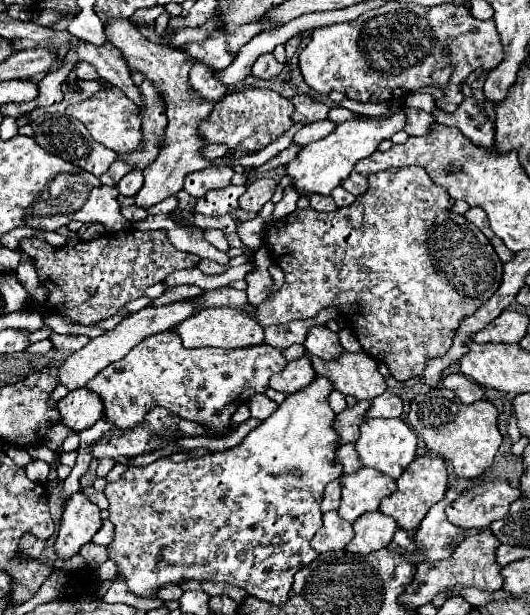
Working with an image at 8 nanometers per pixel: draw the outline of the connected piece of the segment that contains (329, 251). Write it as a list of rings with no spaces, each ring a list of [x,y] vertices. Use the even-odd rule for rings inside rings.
[[[407,166],[407,168],[391,168],[391,170],[383,170],[383,172],[371,174],[369,176],[367,194],[357,196],[357,200],[351,206],[347,206],[347,208],[339,208],[339,210],[329,212],[329,214],[327,212],[315,212],[313,208],[295,210],[289,216],[285,216],[283,220],[273,222],[265,230],[263,244],[265,244],[267,252],[273,256],[275,264],[283,266],[285,284],[271,298],[261,302],[261,306],[257,306],[257,322],[263,328],[267,328],[267,326],[277,326],[277,324],[287,324],[287,322],[293,322],[293,320],[313,318],[321,308],[337,306],[341,310],[339,320],[345,322],[343,326],[351,326],[351,330],[359,338],[363,350],[367,354],[371,354],[375,360],[385,362],[389,372],[391,372],[391,376],[397,382],[405,382],[405,380],[411,380],[415,376],[421,376],[429,358],[443,356],[451,348],[451,342],[453,342],[455,330],[459,328],[459,322],[463,318],[475,314],[475,310],[479,310],[479,306],[483,306],[483,302],[487,302],[491,298],[491,294],[495,294],[495,290],[499,288],[499,282],[501,282],[501,274],[503,274],[503,264],[497,258],[495,250],[491,248],[491,242],[485,238],[485,234],[479,228],[471,226],[471,222],[467,222],[465,216],[455,214],[453,212],[453,204],[455,204],[455,200],[443,188],[435,186],[423,168]]]

